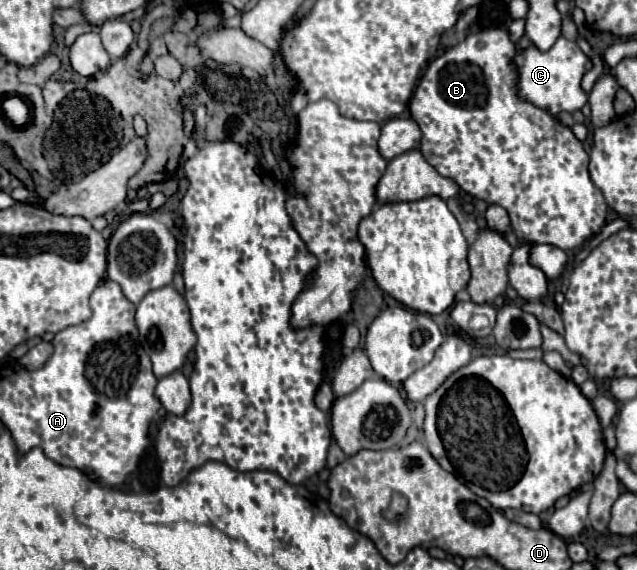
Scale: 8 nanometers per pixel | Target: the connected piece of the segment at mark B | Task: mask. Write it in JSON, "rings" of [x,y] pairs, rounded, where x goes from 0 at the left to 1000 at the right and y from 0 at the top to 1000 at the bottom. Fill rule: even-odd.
{"rings":[[[761,51],[733,61],[727,75],[708,82],[670,118],[642,181],[645,205],[664,233],[661,265],[695,311],[714,314],[727,335],[765,356],[793,363],[815,419],[871,430],[887,440],[903,437],[947,402],[953,356],[947,339],[928,318],[922,296],[925,272],[912,247],[893,223],[881,219],[874,205],[815,170],[808,96],[812,82],[796,54]]]}

